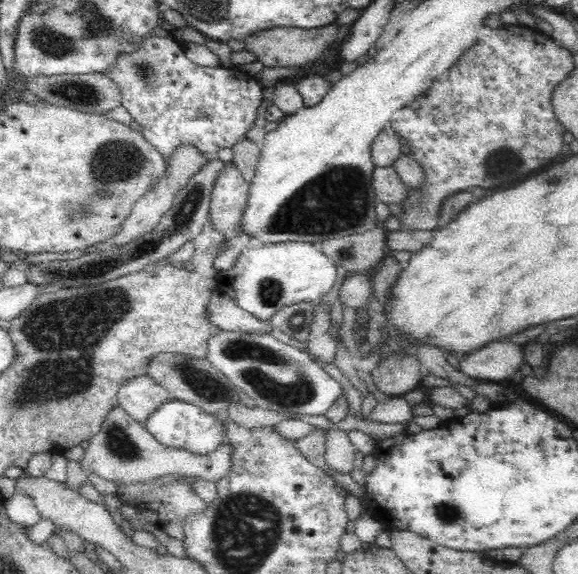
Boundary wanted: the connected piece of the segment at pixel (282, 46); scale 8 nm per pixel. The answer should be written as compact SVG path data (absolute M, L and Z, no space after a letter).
M336 23L313 29L278 26L250 33L243 37L243 42L246 45L246 50L262 61L263 67L266 69L305 66L316 62L321 54L329 48L329 45L334 43L338 29L339 25Z

